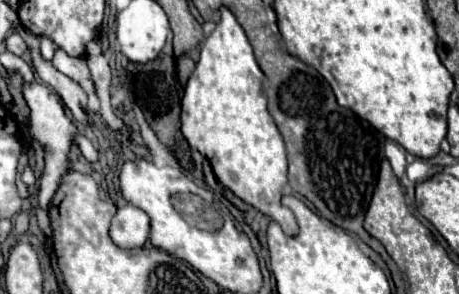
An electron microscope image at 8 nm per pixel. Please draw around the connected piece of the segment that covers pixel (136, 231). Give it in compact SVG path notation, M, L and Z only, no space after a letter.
M123 205L117 209L117 215L113 217L109 235L115 241L115 245L123 249L143 247L149 239L149 225L151 223L145 211L141 211L135 205Z

